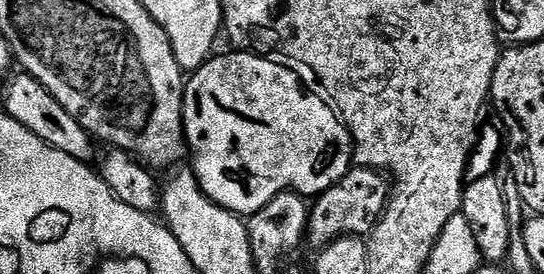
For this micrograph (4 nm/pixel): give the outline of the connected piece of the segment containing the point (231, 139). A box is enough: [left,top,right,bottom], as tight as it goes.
[184,51,353,214]

